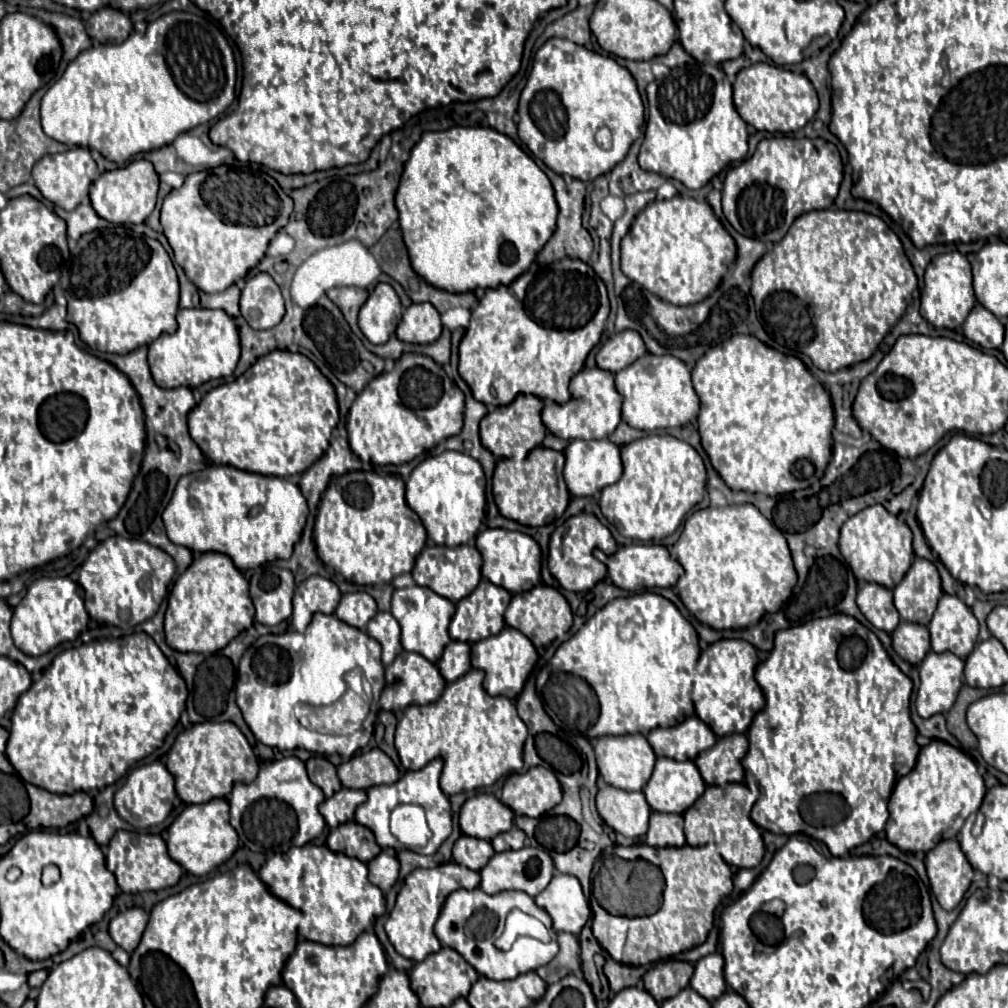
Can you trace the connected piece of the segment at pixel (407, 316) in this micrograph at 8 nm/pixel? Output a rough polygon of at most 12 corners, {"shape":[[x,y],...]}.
{"shape":[[432,304],[406,308],[396,336],[408,344],[432,344],[440,314]]}

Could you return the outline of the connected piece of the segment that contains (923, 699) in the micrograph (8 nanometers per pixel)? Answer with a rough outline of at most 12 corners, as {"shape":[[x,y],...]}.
{"shape":[[928,652],[916,712],[946,714],[962,686],[964,660]]}

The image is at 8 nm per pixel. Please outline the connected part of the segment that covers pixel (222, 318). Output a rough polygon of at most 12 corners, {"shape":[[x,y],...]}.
{"shape":[[180,310],[148,350],[160,388],[232,376],[238,327],[222,310]]}

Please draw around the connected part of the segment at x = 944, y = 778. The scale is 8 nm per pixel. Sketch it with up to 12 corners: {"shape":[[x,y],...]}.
{"shape":[[942,740],[894,786],[886,838],[928,852],[978,812],[984,780]]}

